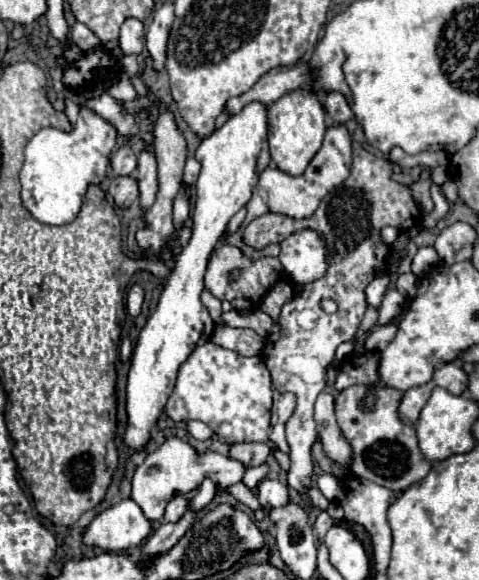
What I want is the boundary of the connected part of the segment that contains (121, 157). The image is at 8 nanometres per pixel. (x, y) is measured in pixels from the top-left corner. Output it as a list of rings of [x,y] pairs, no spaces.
[[[121,146],[111,156],[111,168],[117,176],[131,176],[137,170],[137,154],[131,150],[131,146]]]

